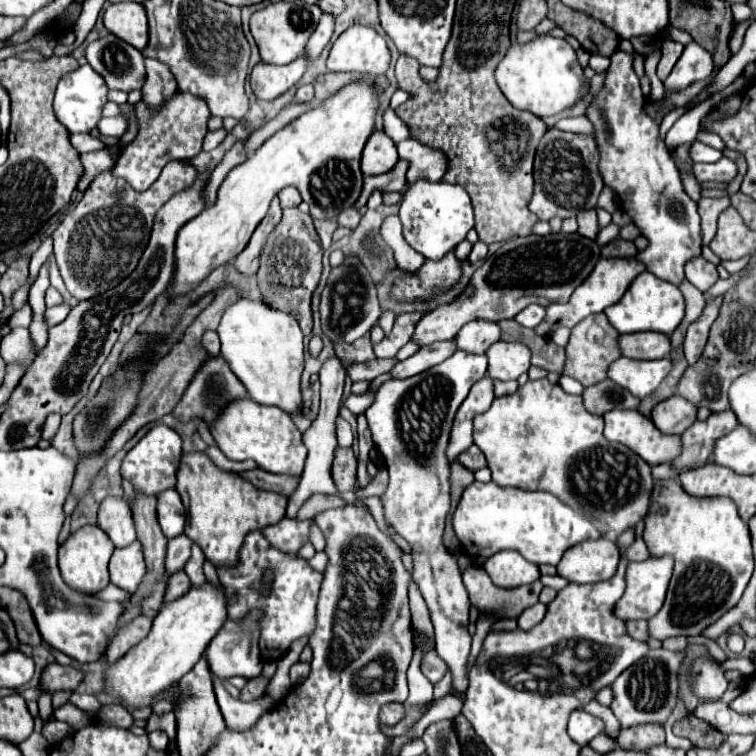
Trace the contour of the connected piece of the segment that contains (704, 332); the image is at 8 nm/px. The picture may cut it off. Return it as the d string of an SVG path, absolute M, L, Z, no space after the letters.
M713 297L707 301L701 317L697 321L693 321L687 329L687 335L685 335L685 357L689 363L695 363L707 343L707 337L709 337L709 329L713 325L713 321L717 319L719 315L719 307L723 303L723 297Z

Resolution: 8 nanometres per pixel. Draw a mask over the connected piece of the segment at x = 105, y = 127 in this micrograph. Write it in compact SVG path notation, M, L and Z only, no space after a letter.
M117 115L117 117L107 117L107 119L101 119L99 121L99 131L103 135L111 135L111 137L121 137L127 129L127 119L123 115Z

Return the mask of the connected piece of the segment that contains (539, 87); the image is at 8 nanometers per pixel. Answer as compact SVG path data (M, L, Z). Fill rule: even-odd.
M537 35L525 45L513 43L507 55L497 65L495 79L501 93L515 107L531 111L537 117L561 113L583 97L583 69L573 47L565 39L557 39L551 35Z

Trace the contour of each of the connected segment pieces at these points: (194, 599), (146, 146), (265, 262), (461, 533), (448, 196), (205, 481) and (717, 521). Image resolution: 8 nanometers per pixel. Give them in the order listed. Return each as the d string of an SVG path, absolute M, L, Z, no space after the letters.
M191 585L191 589L175 601L163 603L161 611L153 619L149 635L129 649L125 657L109 665L105 691L117 695L123 703L141 707L151 705L153 697L177 683L191 667L203 657L209 641L227 621L227 595L223 585Z
M177 91L173 95L173 99L169 103L165 103L165 107L159 113L149 111L145 107L145 103L137 103L139 133L129 145L123 147L119 159L113 167L113 175L123 177L137 191L149 189L157 181L165 163L169 163L175 157L191 159L197 153L201 153L203 137L207 133L209 115L211 113L201 99L193 97L191 93L183 93L183 91Z
M297 207L283 209L283 219L271 231L261 251L261 265L257 269L257 285L263 301L279 311L287 311L297 317L305 337L311 335L311 293L315 291L321 277L323 247L313 227L309 213L301 213Z
M473 481L463 491L453 513L453 531L467 557L491 557L497 551L513 549L535 565L557 565L569 547L601 537L591 521L555 499L551 493L499 487L493 481Z
M417 181L409 185L409 191L405 195L405 201L399 209L401 225L403 225L403 237L405 241L419 251L427 259L443 259L449 251L453 251L473 229L473 207L467 191L457 185L449 183L429 183L429 181Z
M183 453L177 467L177 493L187 507L185 535L195 541L215 565L231 563L239 557L239 547L249 531L275 525L285 517L287 499L253 487L239 473L219 469L205 453Z
M673 479L655 483L651 509L645 517L643 541L653 557L673 555L675 559L665 605L649 621L649 635L659 641L675 635L701 635L703 629L739 603L753 575L749 527L735 511L735 503L723 497L691 497Z

